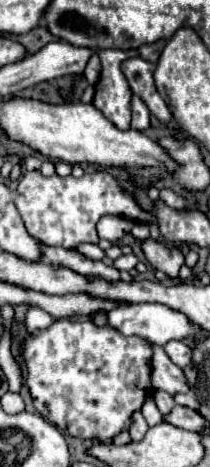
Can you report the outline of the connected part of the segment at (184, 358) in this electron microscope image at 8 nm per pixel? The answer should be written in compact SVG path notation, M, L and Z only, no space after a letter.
M169 341L169 343L165 345L165 353L167 353L167 355L171 357L171 361L173 361L175 365L179 365L179 367L189 365L189 363L191 363L191 355L193 355L191 347L187 347L183 341Z

